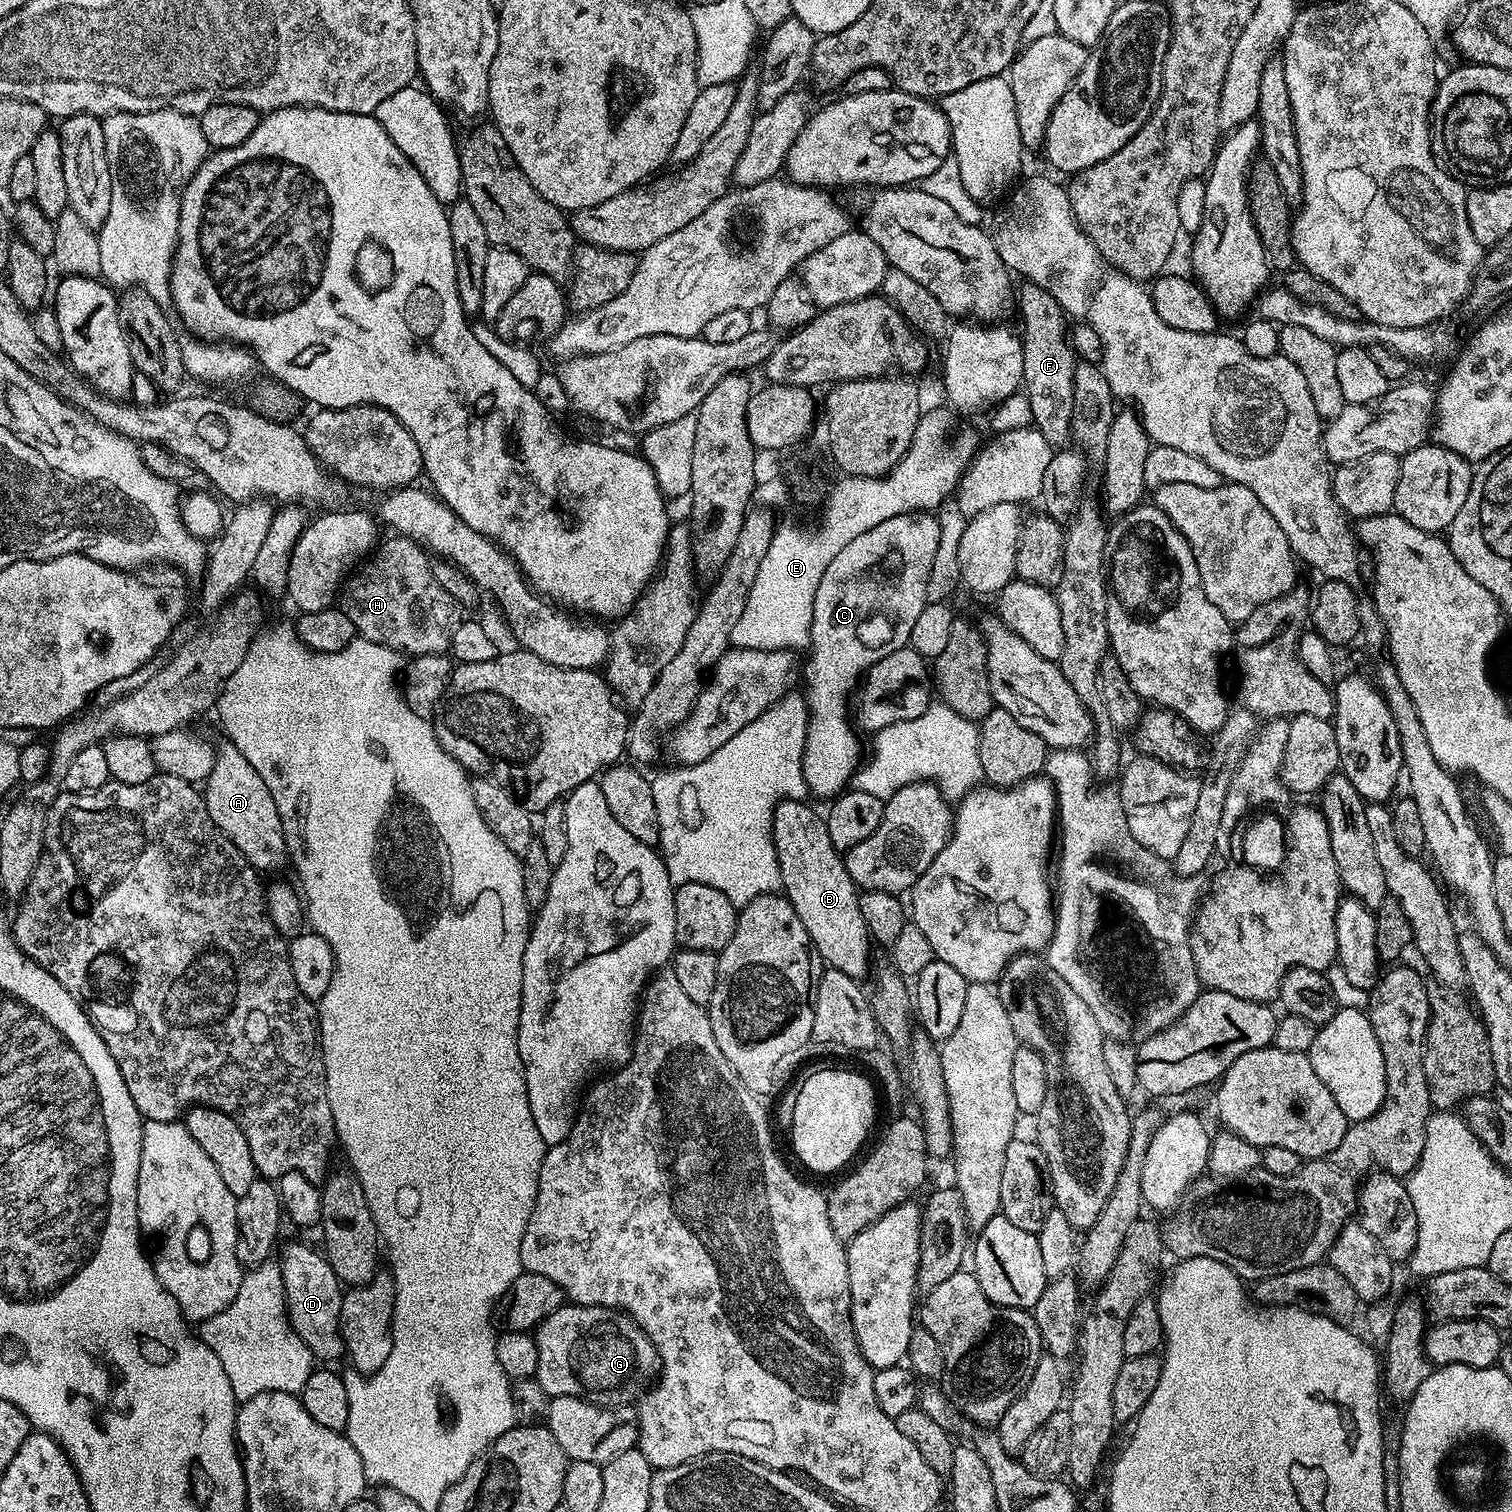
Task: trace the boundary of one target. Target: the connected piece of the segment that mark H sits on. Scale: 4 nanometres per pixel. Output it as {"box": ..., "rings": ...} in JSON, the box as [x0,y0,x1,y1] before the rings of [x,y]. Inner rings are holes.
{"box":[339,534,454,657],"rings":[[[399,534],[389,537],[347,577],[339,607],[365,640],[385,644],[409,657],[447,653],[454,627],[454,620],[448,617],[449,596],[433,579],[429,557],[422,554],[419,544]]]}

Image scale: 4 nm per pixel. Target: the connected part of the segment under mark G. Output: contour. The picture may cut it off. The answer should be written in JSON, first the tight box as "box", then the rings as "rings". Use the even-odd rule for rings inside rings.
{"box":[534,1303,662,1408],"rings":[[[565,1303],[535,1329],[538,1346],[538,1370],[534,1377],[546,1390],[549,1398],[554,1396],[580,1396],[601,1408],[623,1408],[632,1406],[643,1397],[650,1385],[657,1379],[662,1367],[660,1352],[650,1342],[627,1312],[614,1308],[598,1308],[594,1304]]]}

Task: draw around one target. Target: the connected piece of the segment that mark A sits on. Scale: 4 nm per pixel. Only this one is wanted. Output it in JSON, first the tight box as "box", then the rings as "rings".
{"box":[202,742,289,872],"rings":[[[224,742],[224,745],[216,748],[216,761],[202,785],[202,795],[210,818],[214,818],[214,826],[218,826],[218,830],[222,830],[228,840],[234,842],[238,850],[242,850],[257,872],[276,872],[284,863],[289,863],[278,806],[274,806],[274,798],[270,798],[270,790],[266,790],[266,782],[262,782],[258,770],[246,762],[242,750],[238,750],[236,744]]]}

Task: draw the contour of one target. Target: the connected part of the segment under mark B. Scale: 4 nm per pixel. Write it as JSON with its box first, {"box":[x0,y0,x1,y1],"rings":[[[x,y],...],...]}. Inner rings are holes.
{"box":[772,800,870,977],"rings":[[[781,800],[780,805],[772,811],[772,841],[778,854],[783,895],[794,906],[794,914],[802,918],[802,926],[806,926],[806,934],[810,934],[817,957],[827,967],[842,970],[842,974],[867,977],[870,972],[870,937],[866,922],[862,922],[860,892],[846,870],[842,853],[834,846],[834,842],[830,842],[827,819],[821,813],[819,816],[804,800]]]}

